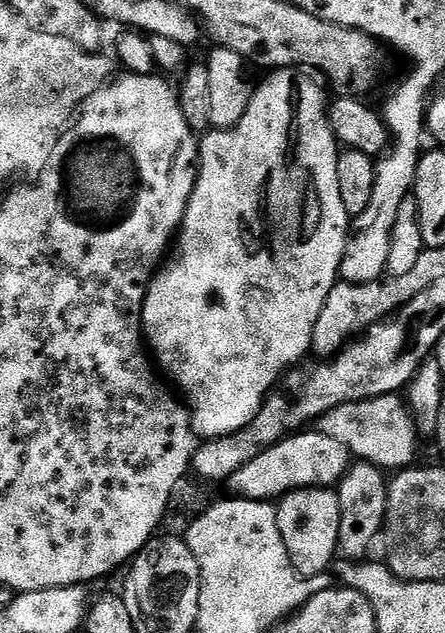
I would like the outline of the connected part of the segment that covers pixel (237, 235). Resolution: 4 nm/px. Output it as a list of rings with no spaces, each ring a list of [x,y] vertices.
[[[298,68],[271,71],[267,75],[270,77],[262,85],[259,83],[255,87],[248,102],[248,110],[244,110],[244,118],[240,118],[236,127],[210,130],[201,137],[196,148],[198,177],[182,219],[182,227],[178,230],[176,243],[168,259],[154,273],[150,288],[146,291],[146,300],[142,304],[142,330],[145,343],[157,367],[174,379],[173,387],[181,393],[188,405],[190,427],[198,438],[226,436],[249,423],[251,417],[257,414],[267,396],[279,383],[283,373],[293,369],[297,365],[294,363],[305,352],[311,351],[310,343],[312,334],[316,330],[316,318],[320,318],[320,310],[324,310],[324,302],[328,302],[328,294],[340,280],[346,241],[352,232],[352,217],[346,211],[344,198],[340,198],[340,178],[336,178],[340,145],[330,125],[328,99],[326,100],[325,94],[322,93],[321,86],[313,80],[315,77],[305,74],[310,75]]]

